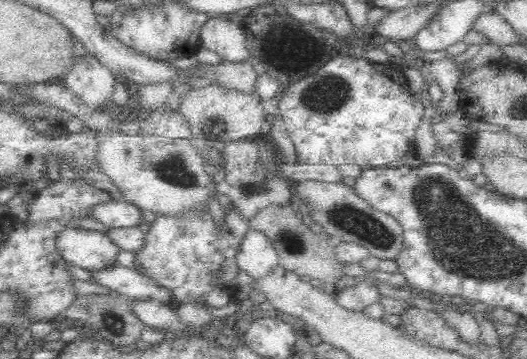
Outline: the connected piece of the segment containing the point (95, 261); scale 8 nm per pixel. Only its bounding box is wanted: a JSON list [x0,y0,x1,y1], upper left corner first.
[58,227,122,273]

